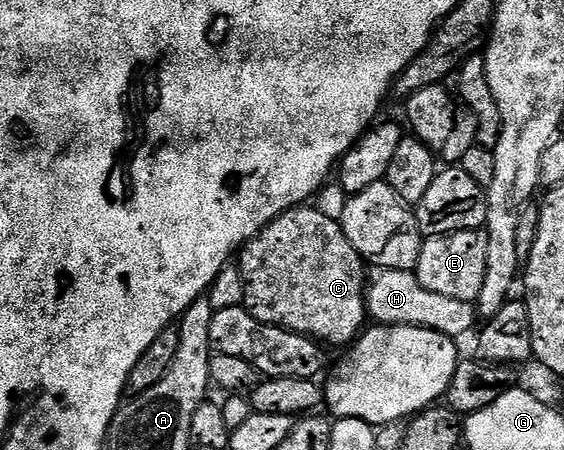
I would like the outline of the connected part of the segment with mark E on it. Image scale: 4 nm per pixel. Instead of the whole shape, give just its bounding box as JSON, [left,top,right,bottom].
[415,232,488,304]

